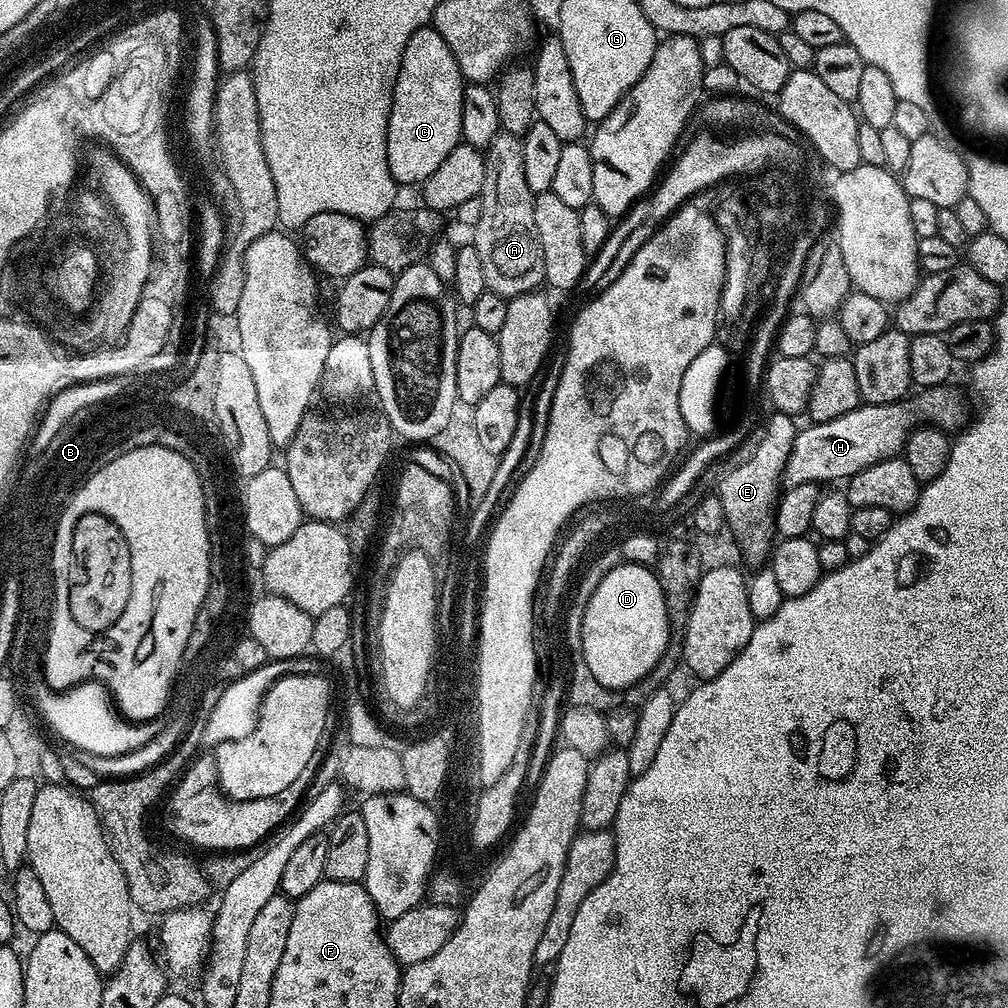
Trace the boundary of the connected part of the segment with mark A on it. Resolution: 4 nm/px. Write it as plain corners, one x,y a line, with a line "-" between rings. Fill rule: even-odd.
501,131
484,150
486,178
479,195
482,213
478,224
472,228
472,243
481,259
488,291
507,300
537,291
543,285
545,274
534,221
535,193
526,184
521,142
521,137

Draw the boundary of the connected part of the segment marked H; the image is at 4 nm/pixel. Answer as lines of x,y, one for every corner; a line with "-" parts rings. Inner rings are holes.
947,383
935,385
917,391
917,396
894,401
893,404
861,404
850,414
842,414
830,422
821,424
809,423
808,428
801,427
794,438
794,446
790,450
790,458
786,458
784,467
783,483
788,488
797,488
803,484
819,485
820,480
847,481
849,476
866,470
866,466
874,466
883,460
889,460
892,456
900,456
904,451
904,444
908,441
908,435
917,426
931,426
943,430
960,430
969,423
968,404
964,396
956,388
950,388

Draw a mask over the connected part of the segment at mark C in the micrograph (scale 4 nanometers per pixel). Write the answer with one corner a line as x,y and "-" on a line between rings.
431,26
419,28
414,34
410,34
410,42
406,42
406,50
402,54
402,66
398,70
398,78
394,86
394,94
392,95
392,109
390,110
390,118
388,119
388,141
386,142
386,158
390,166
390,174
396,179
397,185
416,184
423,185
426,178
430,178
430,174
434,174
434,170
438,170
438,166
442,166
446,154
450,154
450,150
454,150
454,146
461,143
462,140
462,102
464,101
464,89
466,81
460,72
458,62
454,58
454,54
450,54
450,46
446,46
446,38
442,38
442,34
438,34
438,30

